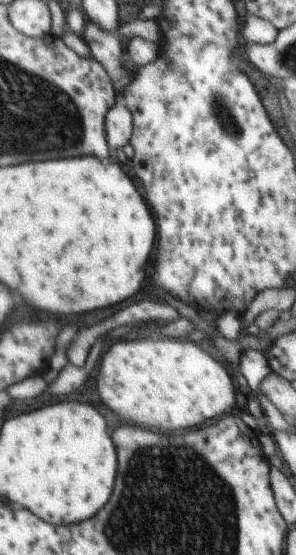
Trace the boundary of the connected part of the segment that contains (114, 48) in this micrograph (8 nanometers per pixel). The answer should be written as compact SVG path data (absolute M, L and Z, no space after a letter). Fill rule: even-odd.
M86 20L82 37L90 48L92 57L99 61L111 77L114 90L124 90L130 78L123 67L123 48L115 32L103 30L94 22Z

